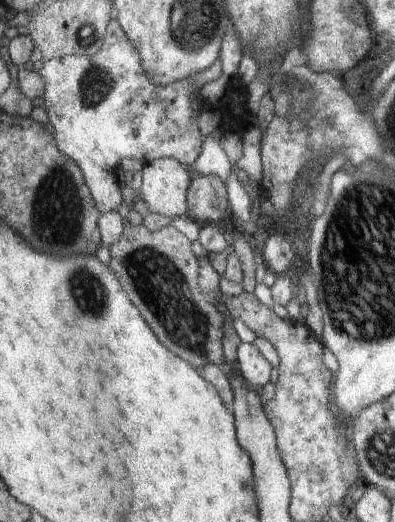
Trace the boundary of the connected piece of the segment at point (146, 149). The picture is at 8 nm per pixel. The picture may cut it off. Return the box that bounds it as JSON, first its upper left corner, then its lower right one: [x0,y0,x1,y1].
[39,16,202,214]

